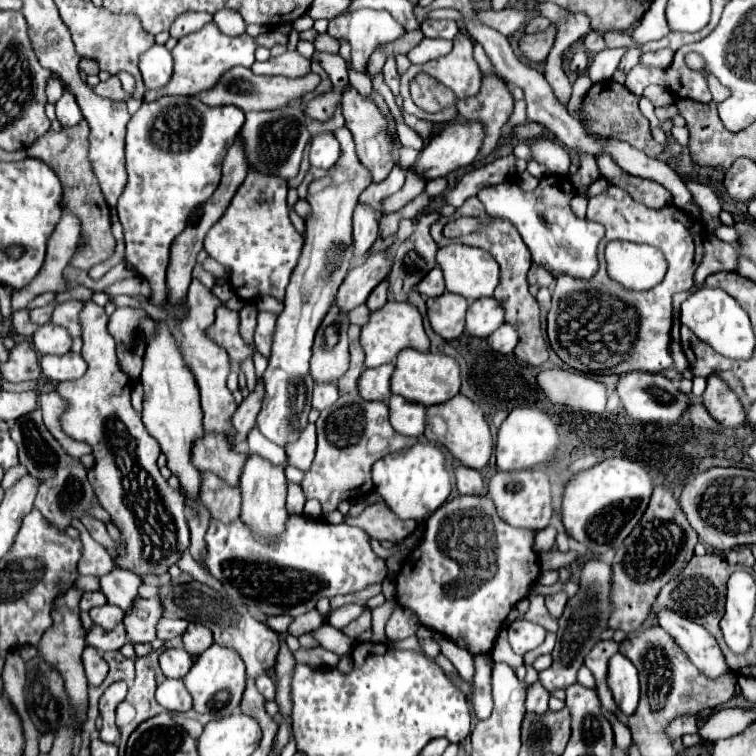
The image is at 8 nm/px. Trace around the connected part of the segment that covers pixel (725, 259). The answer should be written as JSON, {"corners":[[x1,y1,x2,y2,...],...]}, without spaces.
{"corners":[[709,236,705,240,705,258,695,270,695,282,703,282,709,274,715,274,719,270,733,270,737,264,737,252,735,246]]}

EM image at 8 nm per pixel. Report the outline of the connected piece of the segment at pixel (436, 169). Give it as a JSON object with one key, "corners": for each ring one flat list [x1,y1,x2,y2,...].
{"corners":[[455,122,451,126,447,126,441,134,433,136,431,142,427,144,425,150,419,152,419,158,417,162,413,164,413,170,421,176,425,176,427,180,433,180,433,178,439,178,439,176,445,176,457,168,465,168,465,166,471,166,477,158,477,154,481,152,481,144,483,144,483,138,485,138,485,128,479,124,479,122]]}

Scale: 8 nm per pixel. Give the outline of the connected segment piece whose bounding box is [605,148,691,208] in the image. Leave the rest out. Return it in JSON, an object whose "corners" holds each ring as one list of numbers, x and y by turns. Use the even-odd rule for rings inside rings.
{"corners":[[605,148,605,150,627,174,641,176,665,186,673,194,673,204,677,208,685,208,691,202,691,192,687,190,685,182,681,182,679,174,674,172,669,164,649,158,641,150,635,150,635,148]]}

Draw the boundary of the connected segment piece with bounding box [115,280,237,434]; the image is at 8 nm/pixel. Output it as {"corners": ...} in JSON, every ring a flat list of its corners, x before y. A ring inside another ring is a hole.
{"corners":[[193,280,191,286,189,286,187,292,187,306,189,306,189,314,181,321,174,322,173,316,167,314,165,310,160,307,151,304,150,300,146,302,139,302,135,300,133,296,117,296,115,298,115,304,117,306,133,306,133,308,139,308,144,310,154,321,165,320,181,350,185,352,185,360,189,364,189,368,193,370,193,376,197,380,197,386,199,386,199,392,201,392,201,406,203,406,203,428,205,432,215,432,215,434,223,434,223,432,233,432,233,428,229,426,231,424,231,414,235,412,235,400,233,400,233,394,231,390,225,386,225,380,227,380,227,374,231,370,229,366,229,356,225,352,225,348,221,348,217,342,213,342,209,336,207,336,207,328,213,324,215,320,215,308,221,304,209,288,205,288,201,282]]}

